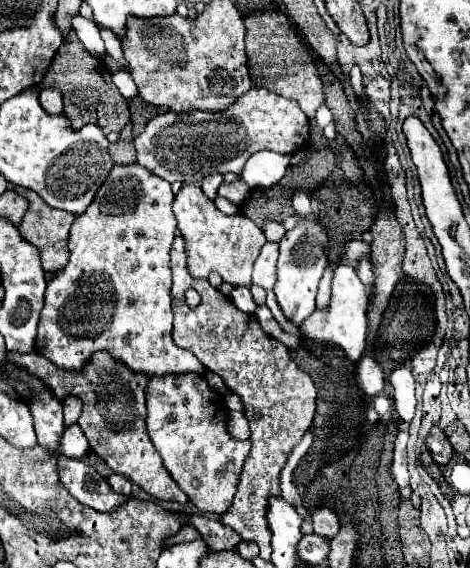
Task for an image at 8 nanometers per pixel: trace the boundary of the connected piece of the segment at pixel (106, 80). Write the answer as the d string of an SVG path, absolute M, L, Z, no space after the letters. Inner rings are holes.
M73 30L67 36L67 42L63 42L59 52L55 54L51 68L47 70L47 76L41 80L39 86L55 88L63 94L65 102L63 114L71 120L73 128L81 128L93 122L105 134L109 134L109 132L119 132L129 122L129 102L121 96L117 86L113 84L111 72L107 70L101 58L95 58L85 50L85 46L79 42Z

